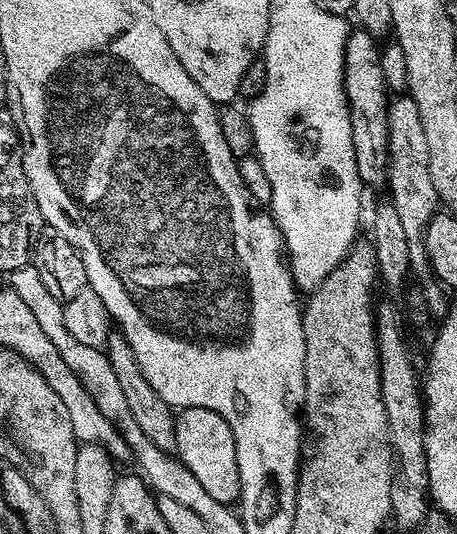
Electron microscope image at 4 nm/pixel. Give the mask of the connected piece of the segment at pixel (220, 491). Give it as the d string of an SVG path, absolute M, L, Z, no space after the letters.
M185 406L176 414L176 449L182 465L193 474L198 484L206 488L214 500L235 503L240 496L240 477L238 476L238 452L234 432L218 412L206 408Z

